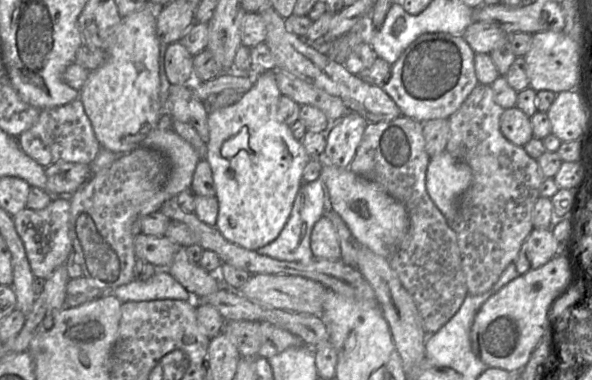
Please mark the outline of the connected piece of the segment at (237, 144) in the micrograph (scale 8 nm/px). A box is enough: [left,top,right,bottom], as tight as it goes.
[205,71,312,251]

